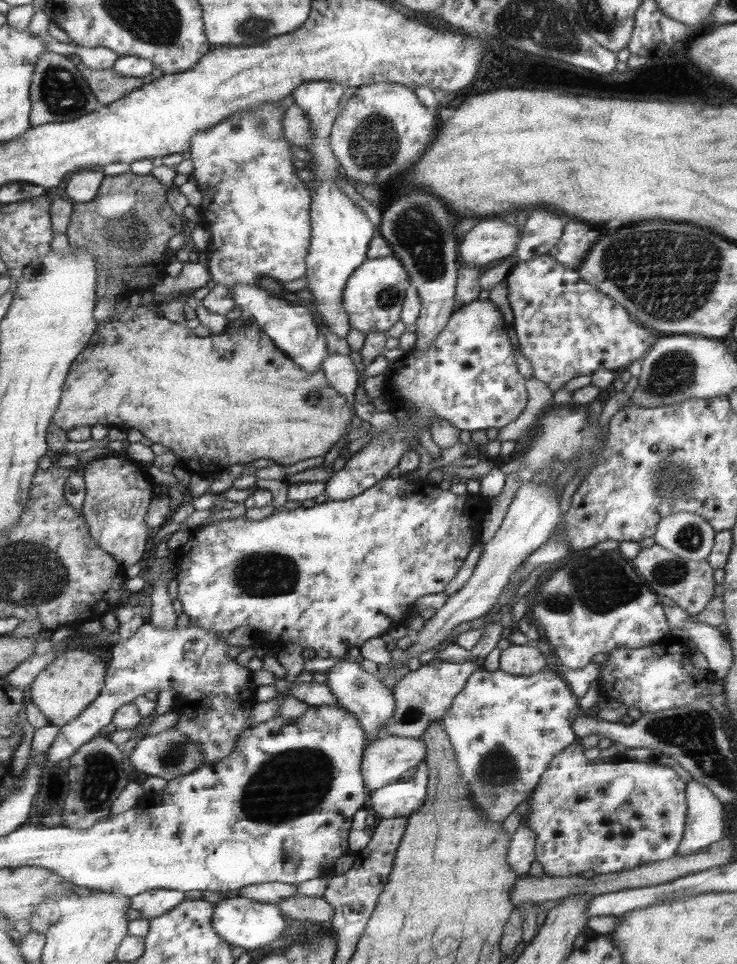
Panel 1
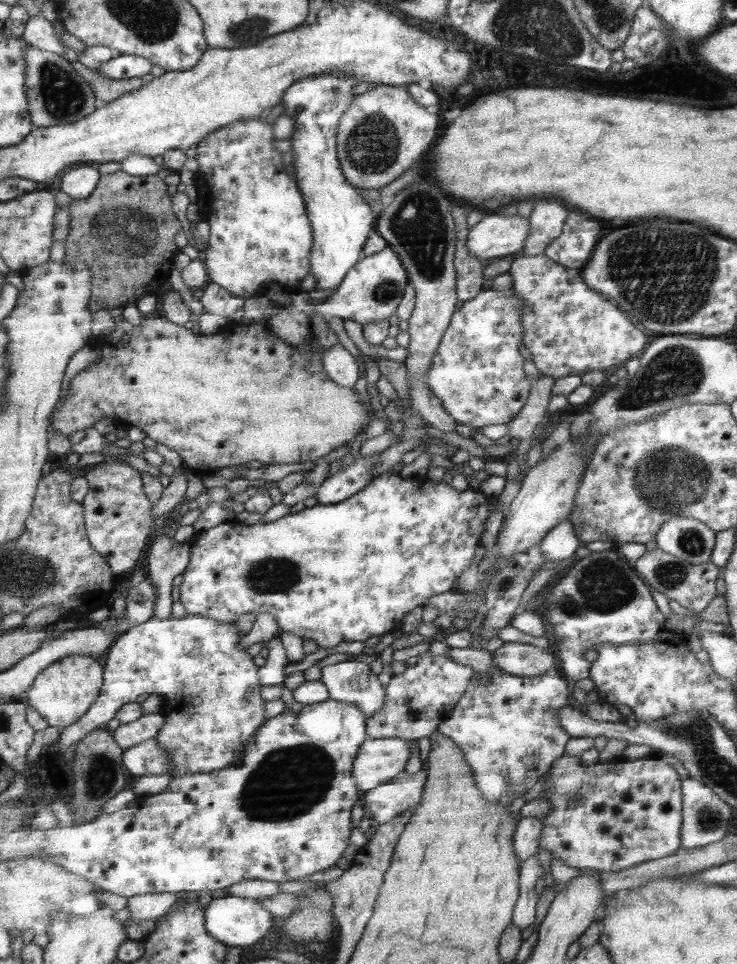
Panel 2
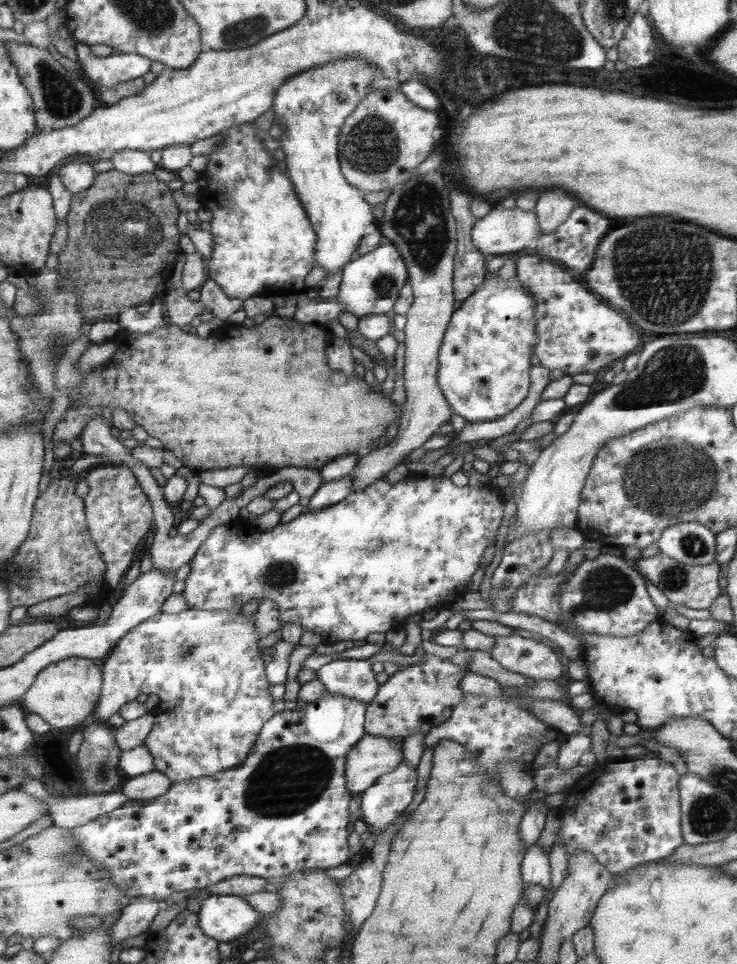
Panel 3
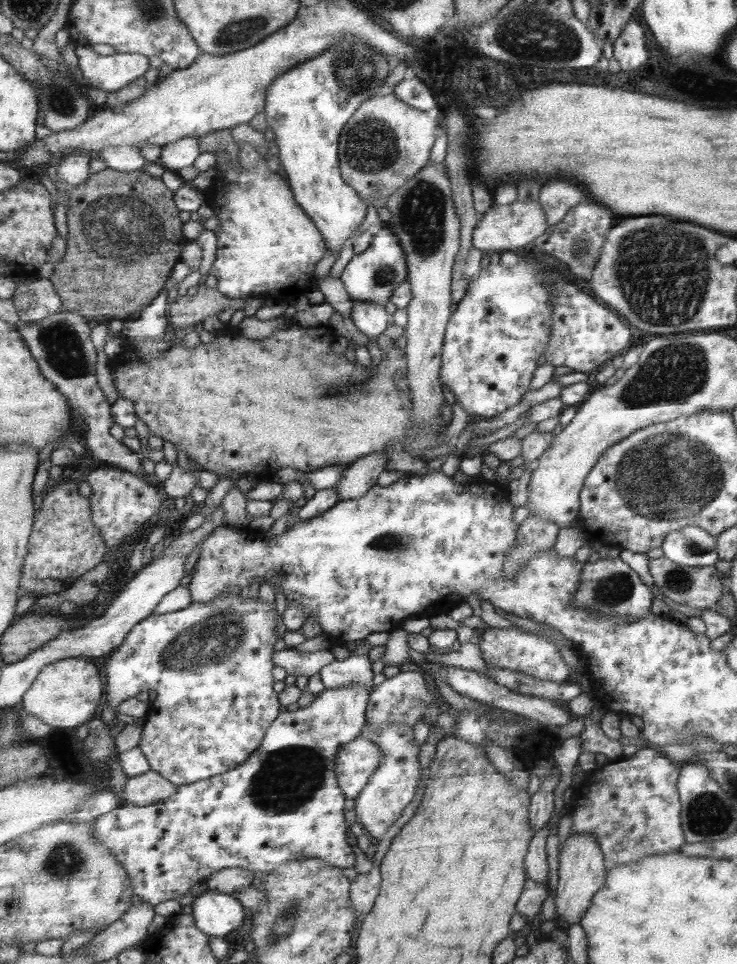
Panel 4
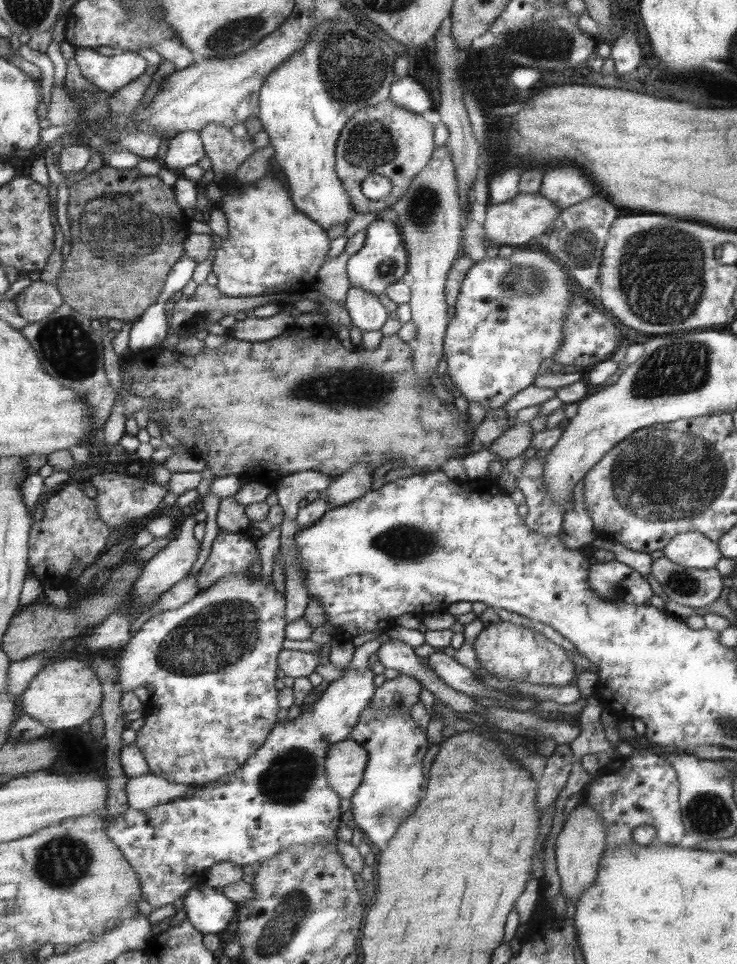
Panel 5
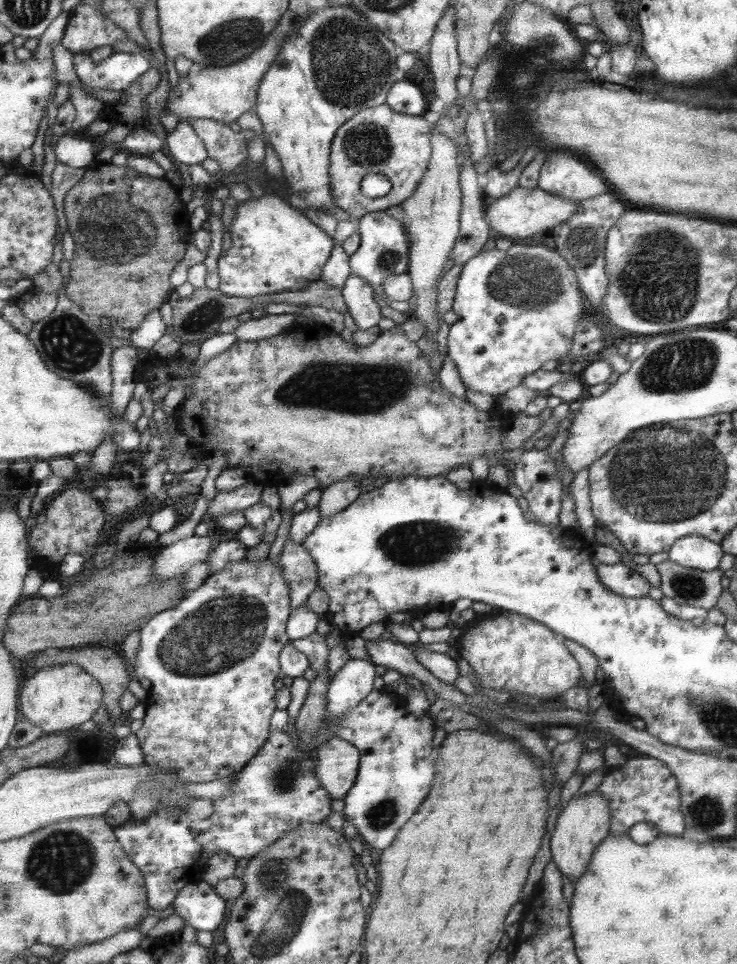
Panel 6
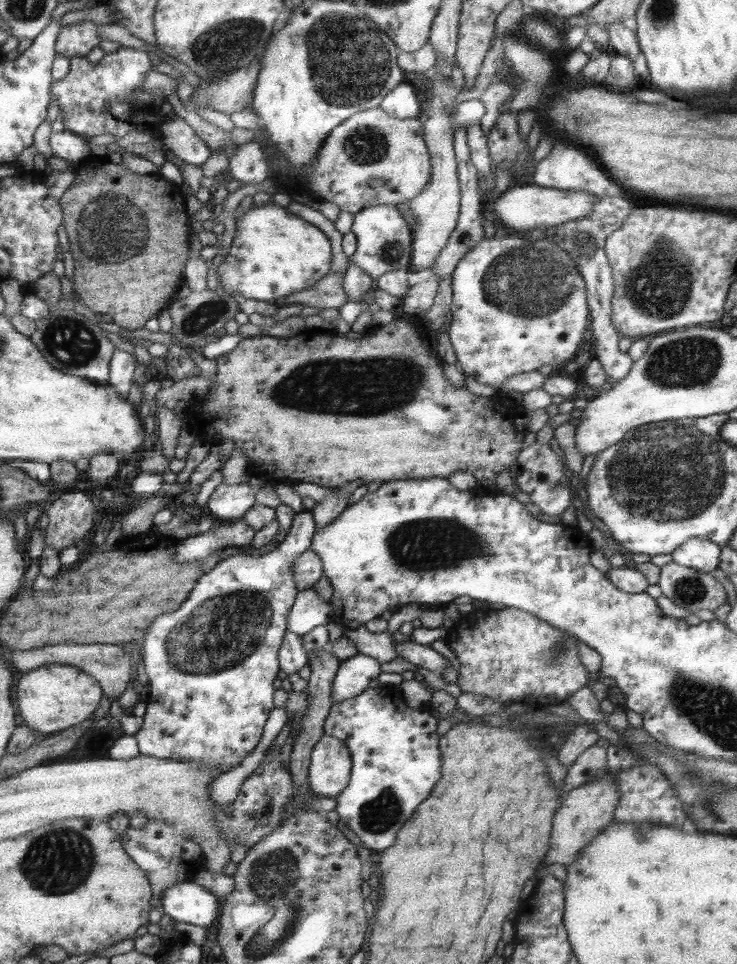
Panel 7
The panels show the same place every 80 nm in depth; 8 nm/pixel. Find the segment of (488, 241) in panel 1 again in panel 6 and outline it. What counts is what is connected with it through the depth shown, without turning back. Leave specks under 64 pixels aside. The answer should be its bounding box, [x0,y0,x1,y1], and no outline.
[484,186,577,242]

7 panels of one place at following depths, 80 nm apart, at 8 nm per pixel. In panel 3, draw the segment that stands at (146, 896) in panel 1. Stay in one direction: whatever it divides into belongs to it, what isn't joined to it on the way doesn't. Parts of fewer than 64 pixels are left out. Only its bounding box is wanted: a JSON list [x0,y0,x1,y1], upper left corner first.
[110,896,164,946]

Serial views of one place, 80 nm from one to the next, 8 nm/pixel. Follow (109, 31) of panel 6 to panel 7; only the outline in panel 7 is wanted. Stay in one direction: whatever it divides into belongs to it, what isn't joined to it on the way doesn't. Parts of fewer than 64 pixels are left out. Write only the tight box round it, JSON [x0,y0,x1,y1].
[56,21,101,61]

